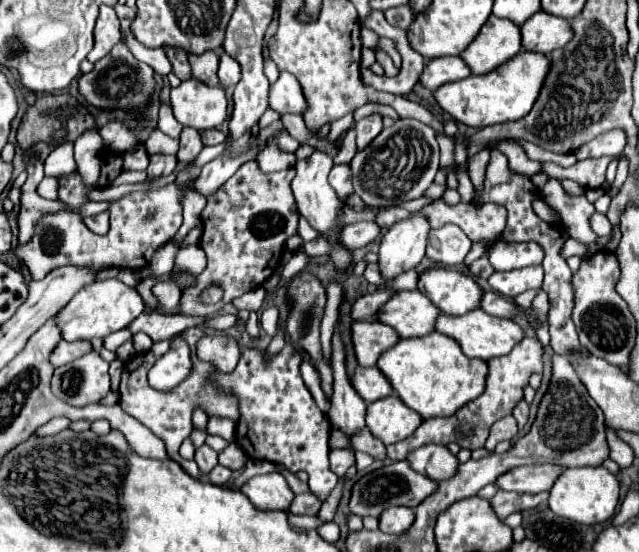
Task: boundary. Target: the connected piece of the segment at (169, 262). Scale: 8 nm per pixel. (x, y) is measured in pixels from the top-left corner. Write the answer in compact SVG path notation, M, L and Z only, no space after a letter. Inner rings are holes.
M171 238L169 242L165 242L163 246L159 246L159 250L155 252L155 258L151 260L151 270L153 270L153 278L159 278L165 272L171 272L175 266L175 256L177 256L177 244L175 238Z

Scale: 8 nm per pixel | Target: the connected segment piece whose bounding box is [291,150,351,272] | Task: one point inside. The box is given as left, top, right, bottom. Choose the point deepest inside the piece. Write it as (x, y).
(316, 201)

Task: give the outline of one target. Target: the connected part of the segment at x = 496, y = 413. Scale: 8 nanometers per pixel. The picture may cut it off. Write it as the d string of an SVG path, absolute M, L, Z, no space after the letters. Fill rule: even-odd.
M523 338L511 354L503 358L491 358L489 362L489 374L487 374L487 386L485 392L475 398L471 404L465 404L463 408L457 410L457 414L447 416L447 418L429 418L423 420L423 424L415 430L413 436L387 446L387 456L391 460L403 460L407 452L423 446L423 444L451 444L457 442L461 448L467 450L477 450L485 446L485 440L489 436L489 428L493 422L501 420L503 416L511 414L513 408L523 400L523 390L529 384L531 374L543 374L543 346L537 338Z

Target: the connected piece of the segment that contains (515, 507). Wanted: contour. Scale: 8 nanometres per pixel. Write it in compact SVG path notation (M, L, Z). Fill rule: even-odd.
M499 490L489 502L491 502L491 508L495 510L497 518L505 520L509 514L537 508L539 504L545 504L547 498L549 498L549 492L531 496L531 494L503 494L503 490Z

